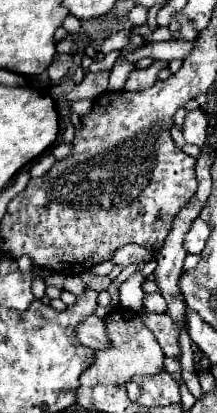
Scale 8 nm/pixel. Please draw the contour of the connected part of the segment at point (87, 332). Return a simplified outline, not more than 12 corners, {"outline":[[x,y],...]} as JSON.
{"outline":[[104,320],[78,324],[78,340],[94,350],[110,344]]}

